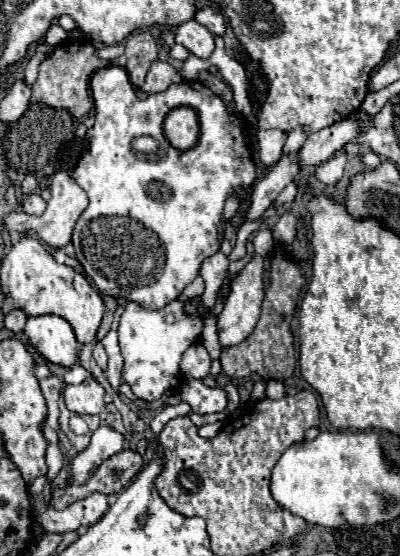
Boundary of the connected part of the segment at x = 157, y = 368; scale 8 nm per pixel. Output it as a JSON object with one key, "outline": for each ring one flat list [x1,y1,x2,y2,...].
{"outline":[[173,300,169,302,165,308,161,310,145,310,141,308,137,302,125,302,125,312,119,320,119,344,121,344,121,354,125,358,125,366,123,366,123,382,127,382,133,390,133,394,141,400,153,402,159,400,167,390,177,390,183,382,181,370,179,370,179,362,183,352,191,346,197,344,201,338,201,330,203,330,203,318,199,316,191,316,183,310,183,302,181,300]]}

